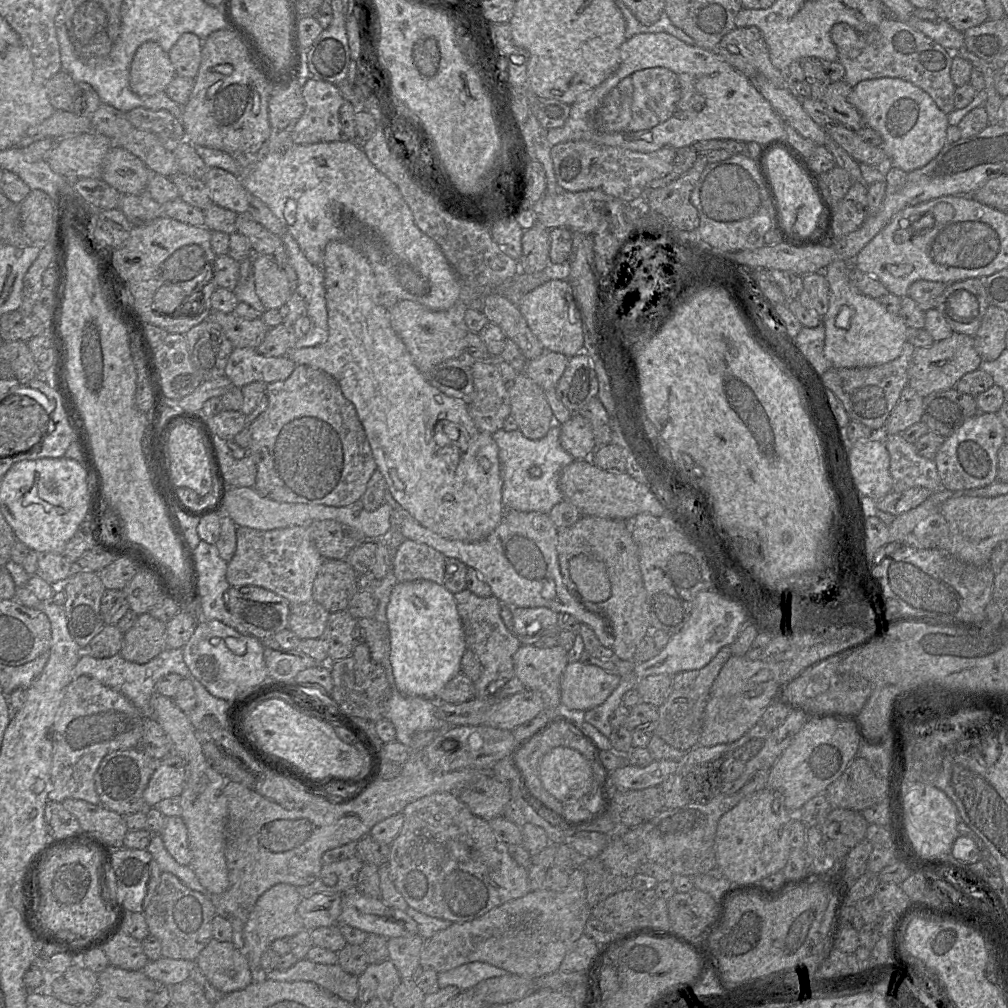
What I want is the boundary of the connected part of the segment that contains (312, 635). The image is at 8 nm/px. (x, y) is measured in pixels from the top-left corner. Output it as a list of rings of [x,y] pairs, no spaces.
[[[314,600],[290,604],[288,629],[300,640],[321,639],[330,613]]]

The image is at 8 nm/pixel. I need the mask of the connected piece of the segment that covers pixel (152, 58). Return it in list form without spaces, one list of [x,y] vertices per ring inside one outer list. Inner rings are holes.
[[[152,41],[141,44],[130,68],[130,89],[138,96],[153,96],[165,92],[176,76],[169,54]]]

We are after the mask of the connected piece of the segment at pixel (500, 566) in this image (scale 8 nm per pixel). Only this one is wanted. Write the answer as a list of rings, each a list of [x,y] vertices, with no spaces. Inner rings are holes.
[[[392,509],[392,529],[396,526],[405,537],[426,544],[441,552],[446,558],[455,558],[475,569],[490,586],[492,595],[501,603],[514,608],[546,607],[556,613],[567,613],[580,624],[586,624],[600,643],[611,648],[614,643],[611,622],[580,603],[568,590],[562,578],[558,553],[558,529],[548,514],[505,510],[499,525],[485,539],[466,542],[444,538],[419,524],[406,510]]]

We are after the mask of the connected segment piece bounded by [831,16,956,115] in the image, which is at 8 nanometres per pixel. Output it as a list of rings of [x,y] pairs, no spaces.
[[[885,16],[877,27],[867,32],[858,32],[846,23],[838,23],[831,29],[831,39],[838,51],[838,61],[845,68],[844,80],[851,87],[868,79],[901,78],[925,91],[945,114],[955,110],[956,86],[950,75],[953,52],[907,22]]]

